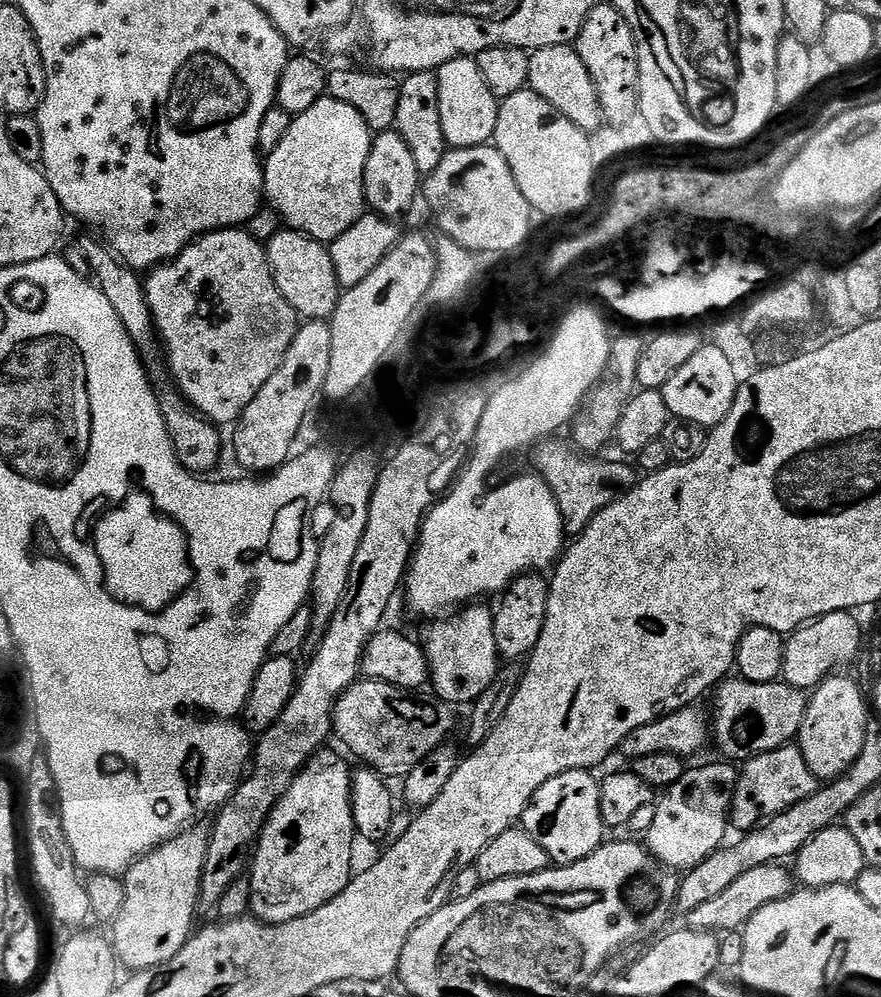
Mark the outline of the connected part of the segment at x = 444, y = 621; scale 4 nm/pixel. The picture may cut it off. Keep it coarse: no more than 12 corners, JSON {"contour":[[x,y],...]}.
{"contour":[[473,602],[429,623],[430,684],[471,706],[501,668],[494,612]]}

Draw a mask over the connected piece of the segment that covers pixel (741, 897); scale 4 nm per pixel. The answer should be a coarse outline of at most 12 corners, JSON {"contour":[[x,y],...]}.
{"contour":[[783,863],[746,870],[710,902],[686,914],[687,927],[743,929],[762,906],[786,898],[794,876]]}

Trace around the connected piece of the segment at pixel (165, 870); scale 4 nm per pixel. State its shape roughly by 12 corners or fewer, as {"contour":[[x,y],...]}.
{"contour":[[189,827],[123,873],[110,943],[157,968],[192,935],[209,829]]}

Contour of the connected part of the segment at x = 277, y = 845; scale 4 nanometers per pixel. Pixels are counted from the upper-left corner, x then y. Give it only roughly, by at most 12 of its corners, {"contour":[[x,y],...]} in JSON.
{"contour":[[315,752],[254,845],[251,915],[290,922],[353,875],[354,772]]}

